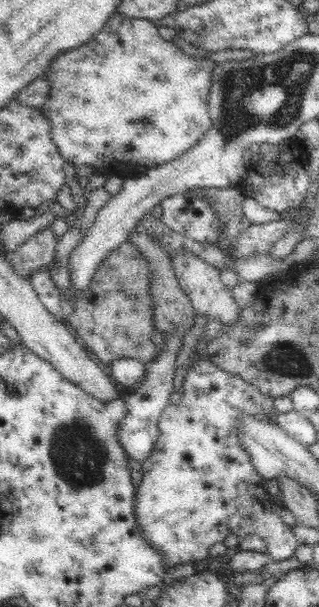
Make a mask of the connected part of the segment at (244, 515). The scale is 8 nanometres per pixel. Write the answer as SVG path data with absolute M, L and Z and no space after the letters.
M200 357L193 366L189 366L184 374L180 403L176 406L169 402L162 410L156 450L143 462L143 482L135 488L137 525L143 536L164 554L167 569L185 562L205 560L209 548L216 542L224 542L229 535L241 540L247 535L256 534L267 546L267 559L280 561L295 555L300 545L295 533L283 522L279 515L280 507L275 505L276 501L270 498L265 489L267 479L253 467L253 461L240 437L240 418L243 415L273 423L278 414L274 398L257 390L241 376L221 370L210 360Z

